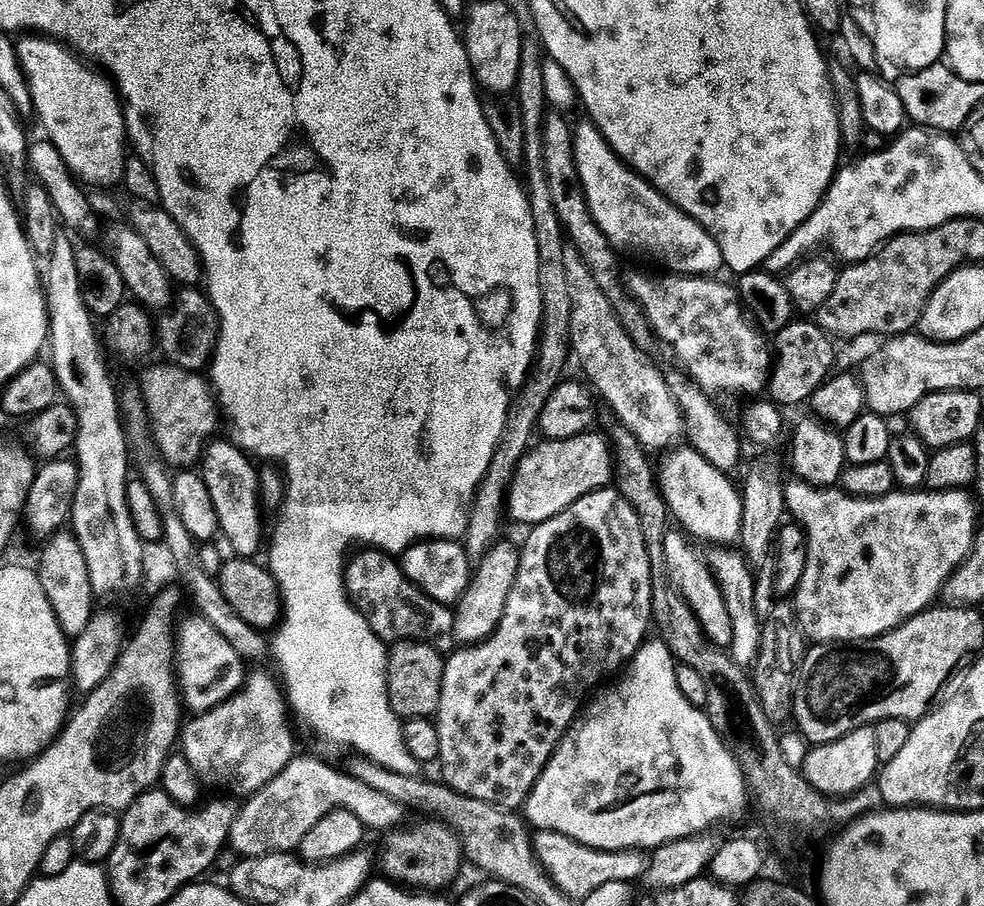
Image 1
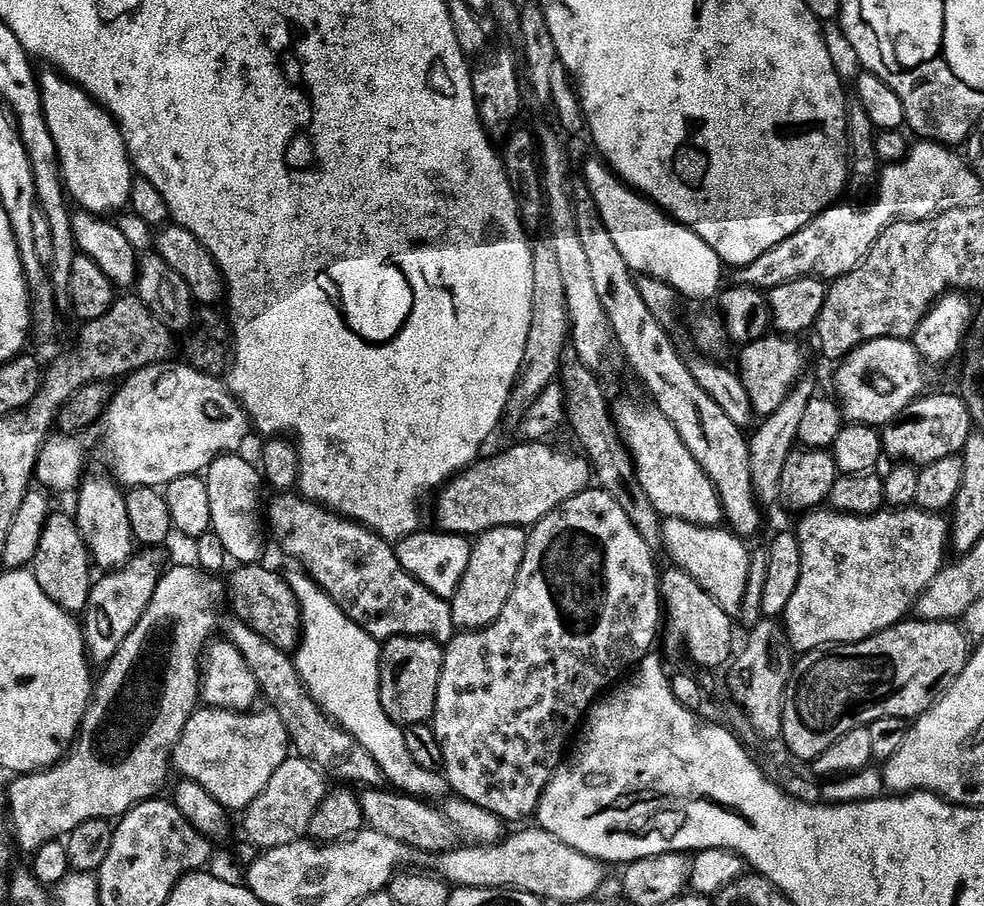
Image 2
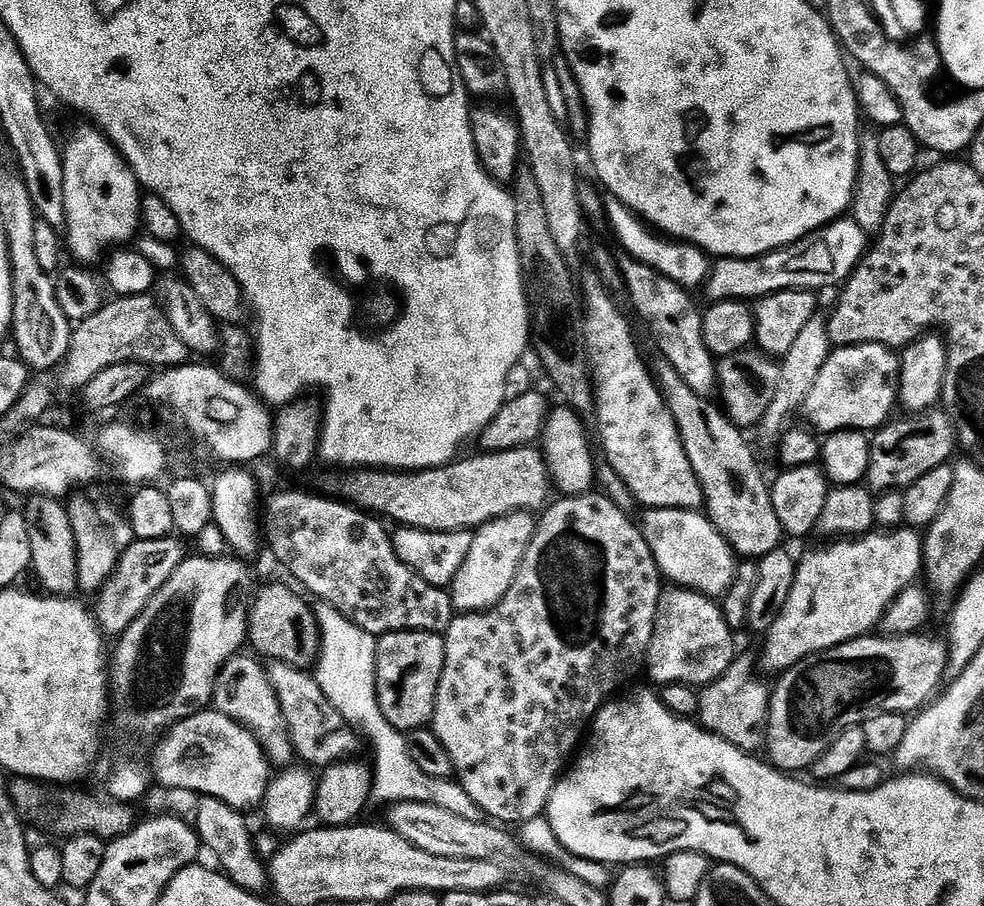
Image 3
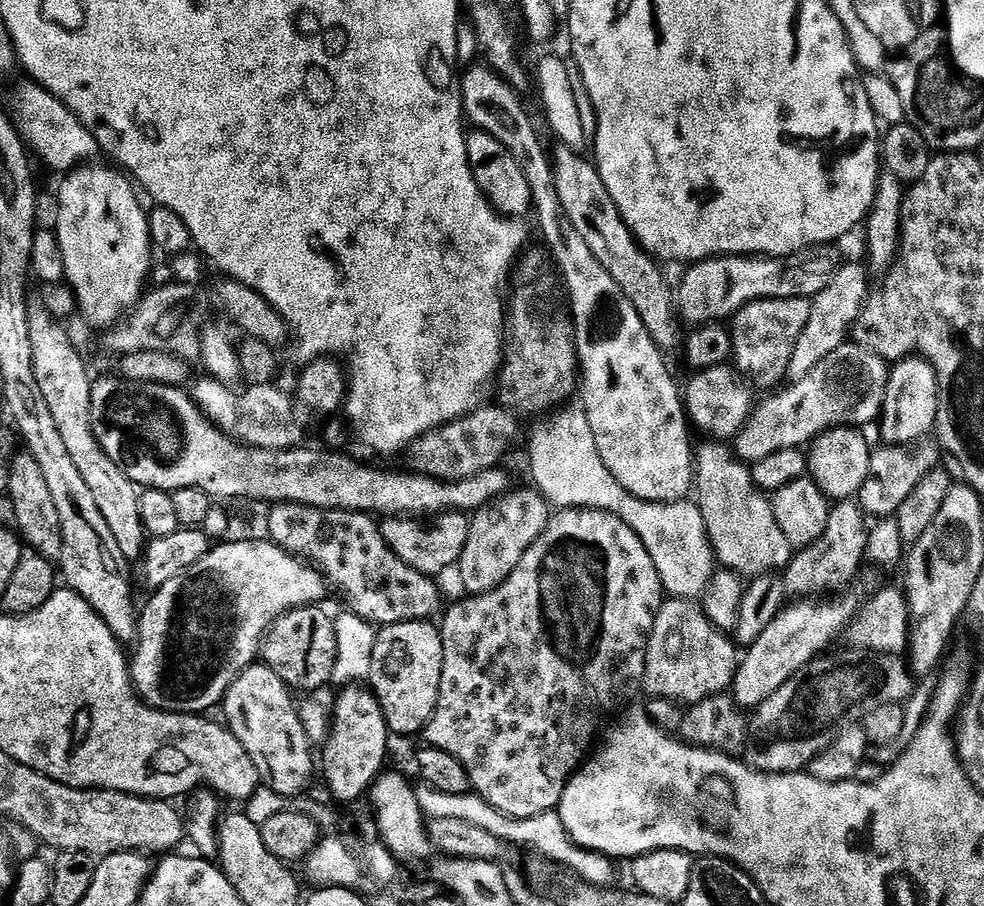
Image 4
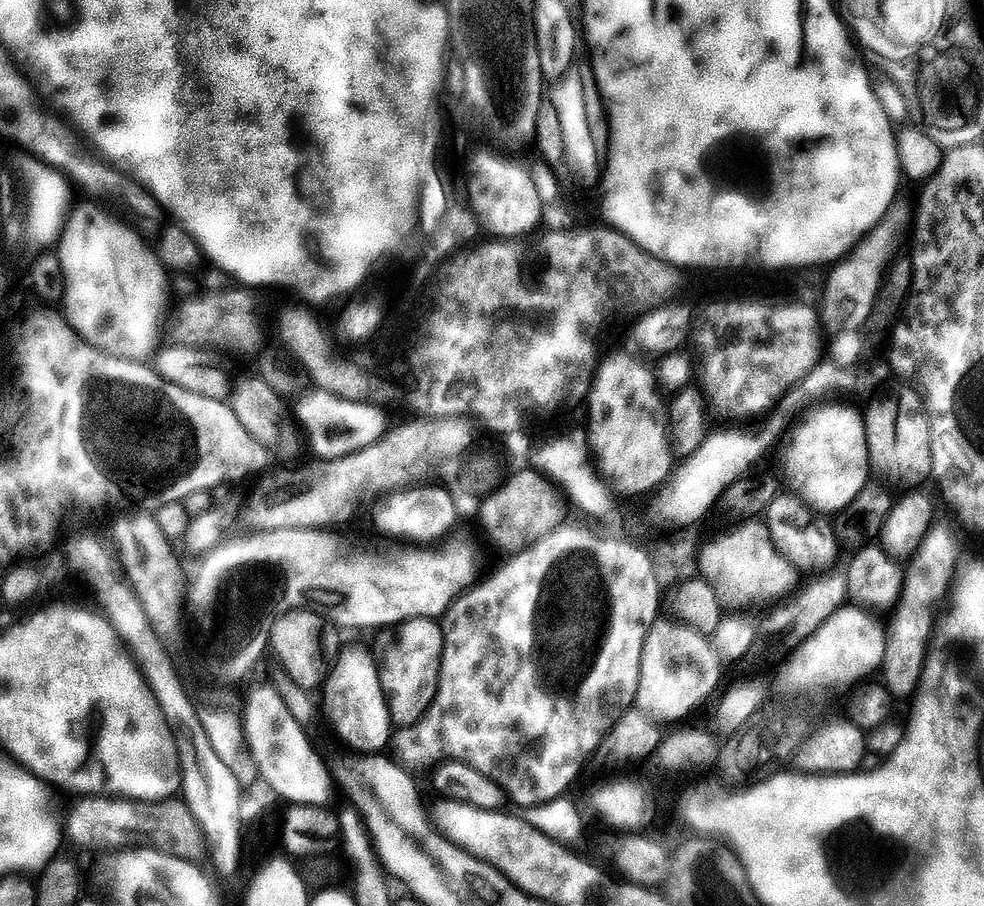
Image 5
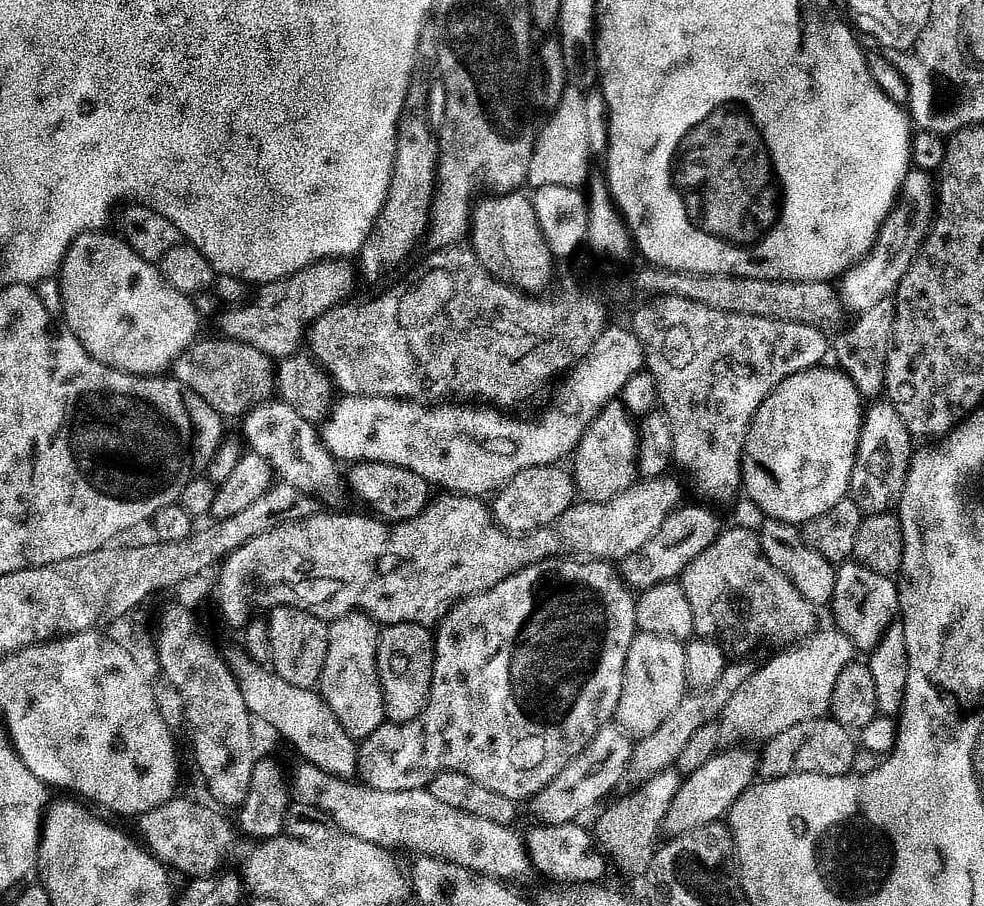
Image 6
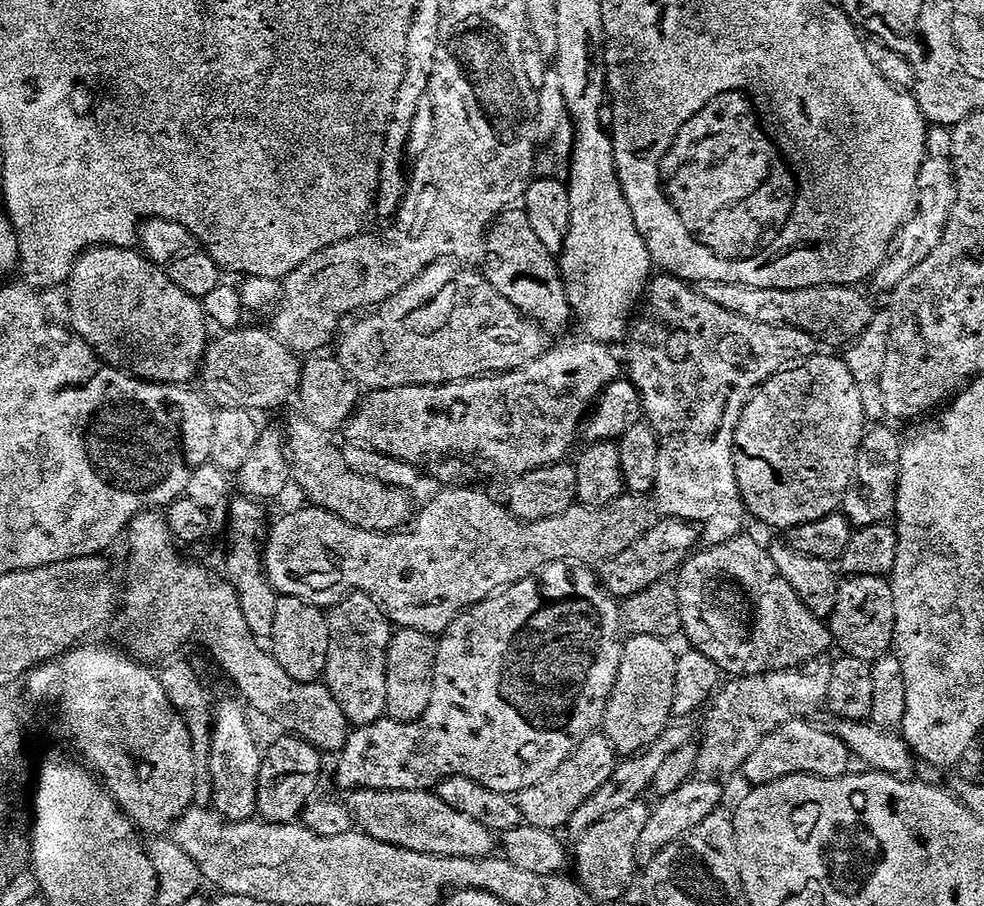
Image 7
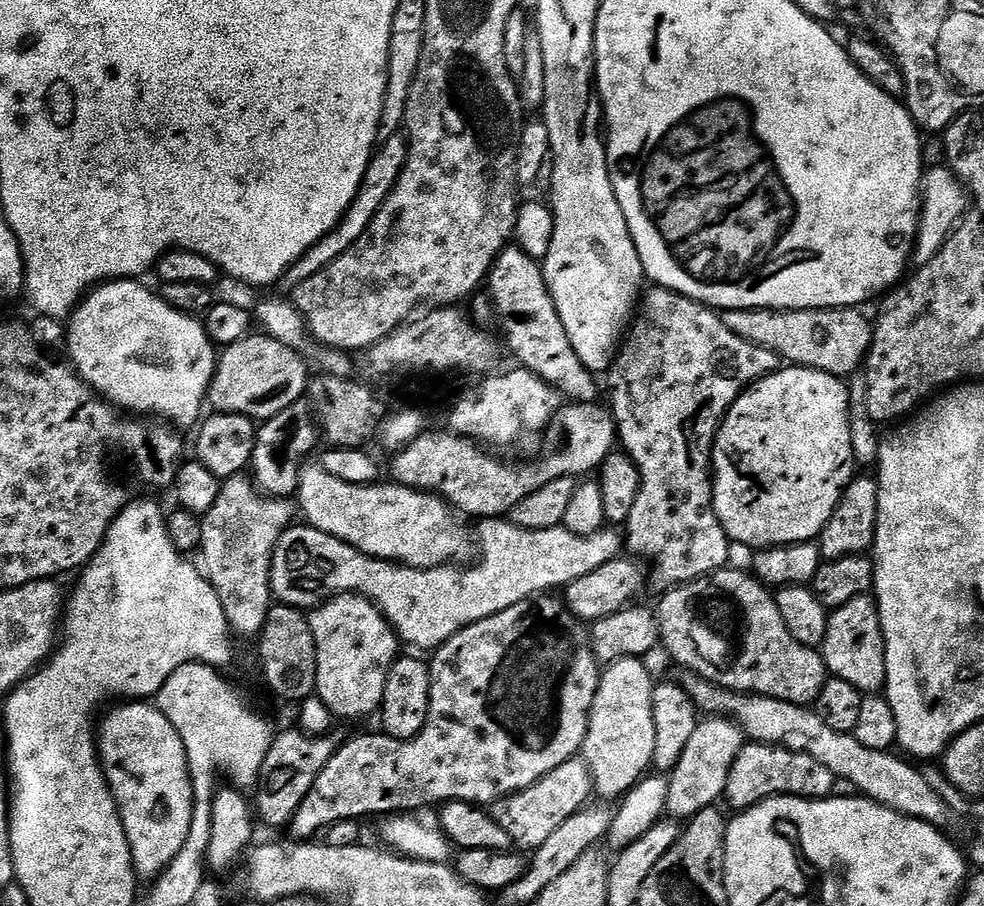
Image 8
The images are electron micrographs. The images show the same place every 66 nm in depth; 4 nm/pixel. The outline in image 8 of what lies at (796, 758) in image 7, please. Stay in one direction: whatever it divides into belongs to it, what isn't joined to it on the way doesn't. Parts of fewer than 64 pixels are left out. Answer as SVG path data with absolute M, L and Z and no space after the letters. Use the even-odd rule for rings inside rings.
M748 742L741 748L730 766L730 774L724 786L723 795L726 800L728 798L729 806L736 808L732 810L743 810L751 808L759 800L788 794L793 790L803 790L808 794L828 794L833 791L832 783L834 783L832 771L822 766L822 762L815 760L809 751L793 750L788 746Z

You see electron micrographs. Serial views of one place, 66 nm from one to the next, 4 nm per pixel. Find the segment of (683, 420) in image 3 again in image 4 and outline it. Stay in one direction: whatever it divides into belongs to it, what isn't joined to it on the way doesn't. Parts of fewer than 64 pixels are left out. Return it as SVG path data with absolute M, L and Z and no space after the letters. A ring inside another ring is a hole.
M707 443L694 452L694 488L700 491L698 505L719 567L743 578L779 573L791 562L794 547L775 521L771 499L757 488L751 467L734 458L727 443Z

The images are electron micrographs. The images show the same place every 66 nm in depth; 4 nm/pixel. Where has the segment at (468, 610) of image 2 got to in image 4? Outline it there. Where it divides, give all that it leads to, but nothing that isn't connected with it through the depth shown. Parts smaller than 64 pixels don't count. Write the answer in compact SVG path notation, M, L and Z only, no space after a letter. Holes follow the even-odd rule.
M535 487L509 490L497 500L483 504L471 513L466 546L458 561L465 593L480 596L498 587L515 570L526 550L544 533L550 519L550 504Z

